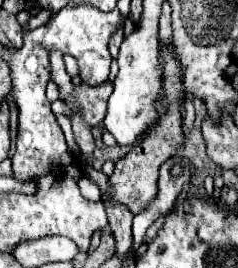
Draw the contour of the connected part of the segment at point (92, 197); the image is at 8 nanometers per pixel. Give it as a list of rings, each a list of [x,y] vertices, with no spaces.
[[[83,175],[78,182],[81,194],[90,201],[101,200],[101,191],[99,187],[87,176]]]

